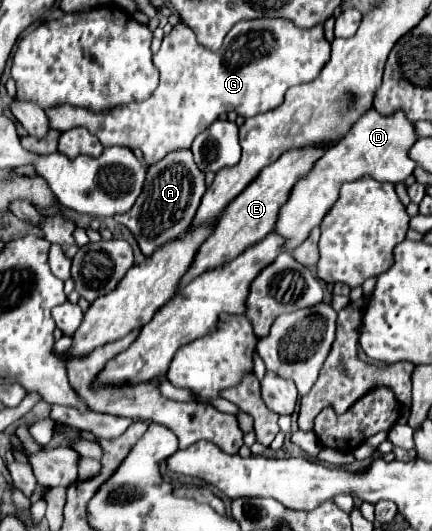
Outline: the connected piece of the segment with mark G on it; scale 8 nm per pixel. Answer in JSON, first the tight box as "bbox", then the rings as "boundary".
{"bbox":[45,18,331,166],"boundary":[[[261,18],[261,20],[245,20],[237,22],[229,34],[223,40],[223,46],[219,50],[209,50],[203,44],[197,42],[193,30],[189,30],[185,24],[179,24],[163,38],[161,50],[153,56],[153,62],[157,62],[157,70],[161,74],[157,90],[143,102],[129,102],[125,106],[117,106],[113,110],[105,112],[91,112],[89,108],[77,108],[77,106],[53,106],[47,108],[45,114],[49,118],[49,128],[65,132],[75,126],[85,126],[91,134],[99,138],[99,142],[107,146],[125,146],[125,148],[141,148],[143,162],[147,166],[153,166],[155,162],[163,160],[169,152],[191,148],[195,136],[209,128],[221,114],[235,110],[243,118],[251,118],[255,114],[267,112],[277,108],[283,102],[285,90],[297,84],[311,82],[317,78],[325,62],[329,60],[331,46],[323,36],[323,26],[315,26],[313,30],[297,30],[297,26],[285,22],[283,18]]]}

